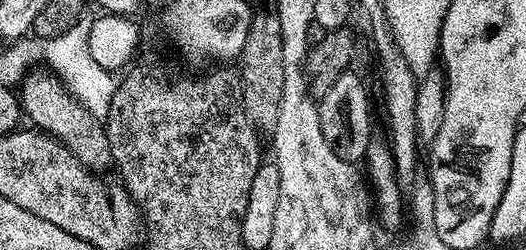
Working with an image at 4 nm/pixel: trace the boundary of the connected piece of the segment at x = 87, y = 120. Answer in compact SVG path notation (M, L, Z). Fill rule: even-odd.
M36 67L28 71L20 83L19 99L23 114L33 122L35 128L57 139L72 152L85 167L95 173L102 173L111 166L110 146L103 120L93 116L81 102L67 90L66 84L52 71Z

